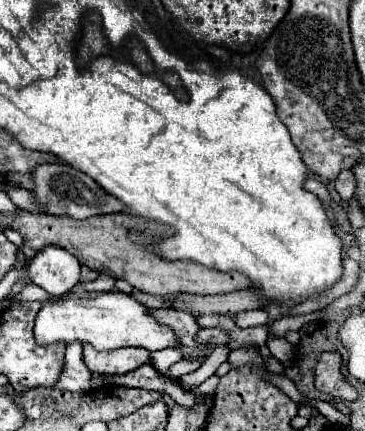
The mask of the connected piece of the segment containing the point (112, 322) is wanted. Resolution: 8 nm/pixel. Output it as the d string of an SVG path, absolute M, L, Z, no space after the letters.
M77 284L71 292L67 292L59 300L55 300L55 302L47 300L47 302L41 304L41 310L35 316L33 334L35 334L35 342L39 342L39 344L53 344L53 342L65 342L65 344L81 342L81 344L85 344L85 342L89 342L95 350L113 350L113 348L123 348L123 346L141 346L141 348L147 348L149 352L155 352L155 350L179 346L179 338L175 336L175 332L169 326L157 324L147 314L147 308L141 302L137 302L133 296L123 294L123 292L95 292L95 294L91 294L81 284Z

